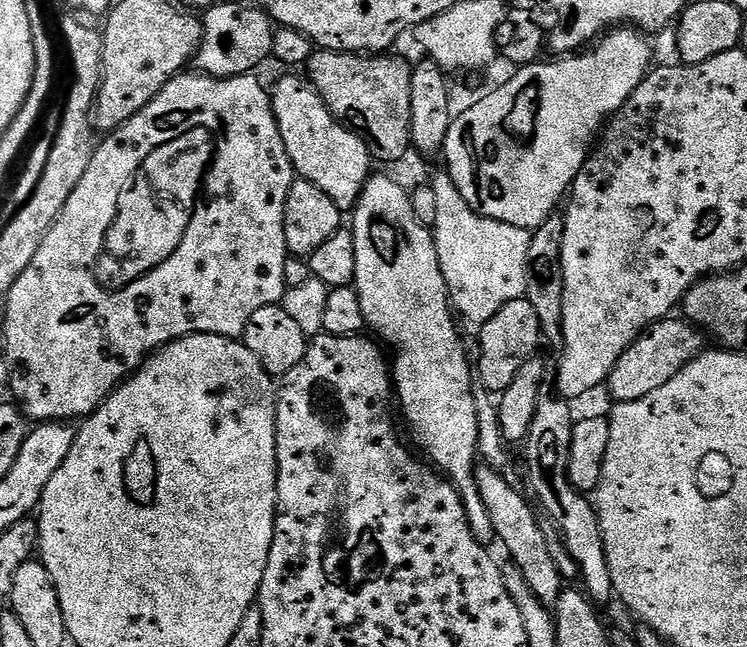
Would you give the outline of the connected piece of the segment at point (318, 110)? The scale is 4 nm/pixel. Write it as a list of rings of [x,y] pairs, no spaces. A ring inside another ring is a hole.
[[[300,74],[284,75],[288,76],[271,85],[270,95],[274,118],[278,122],[282,142],[286,142],[286,154],[290,154],[292,168],[299,179],[314,182],[318,190],[334,201],[334,206],[341,210],[355,209],[374,167],[366,142],[332,117],[311,80]]]

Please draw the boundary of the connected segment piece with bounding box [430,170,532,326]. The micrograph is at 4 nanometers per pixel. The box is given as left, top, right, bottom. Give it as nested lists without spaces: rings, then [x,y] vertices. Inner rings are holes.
[[[441,170],[437,176],[435,173],[430,183],[438,202],[434,235],[438,262],[448,287],[448,299],[461,317],[464,315],[470,323],[482,326],[490,322],[490,318],[494,318],[506,302],[525,299],[532,232],[480,216],[466,202],[466,198],[462,198],[447,171]]]

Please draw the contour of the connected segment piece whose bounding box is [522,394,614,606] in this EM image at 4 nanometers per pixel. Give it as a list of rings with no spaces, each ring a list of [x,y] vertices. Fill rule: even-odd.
[[[541,395],[538,410],[534,414],[534,422],[528,431],[528,438],[522,445],[524,460],[528,463],[528,484],[536,495],[535,503],[542,512],[544,507],[543,515],[556,525],[566,550],[577,563],[579,579],[584,582],[583,591],[589,600],[603,606],[608,599],[613,599],[614,593],[610,566],[606,562],[602,526],[595,503],[585,493],[578,491],[568,477],[568,455],[574,423],[573,405],[559,395],[548,395]]]

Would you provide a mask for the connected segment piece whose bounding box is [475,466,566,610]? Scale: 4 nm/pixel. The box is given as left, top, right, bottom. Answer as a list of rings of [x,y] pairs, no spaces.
[[[487,466],[477,467],[475,478],[478,494],[482,494],[482,506],[486,506],[486,514],[490,514],[490,520],[494,522],[496,540],[504,543],[505,550],[512,555],[509,556],[511,563],[522,570],[522,578],[526,580],[526,585],[530,586],[538,602],[544,604],[549,610],[555,609],[561,592],[565,591],[566,581],[558,572],[557,563],[550,555],[537,509],[531,503],[528,505],[524,501],[523,494],[516,490],[517,485],[513,481],[507,480],[495,469]]]

